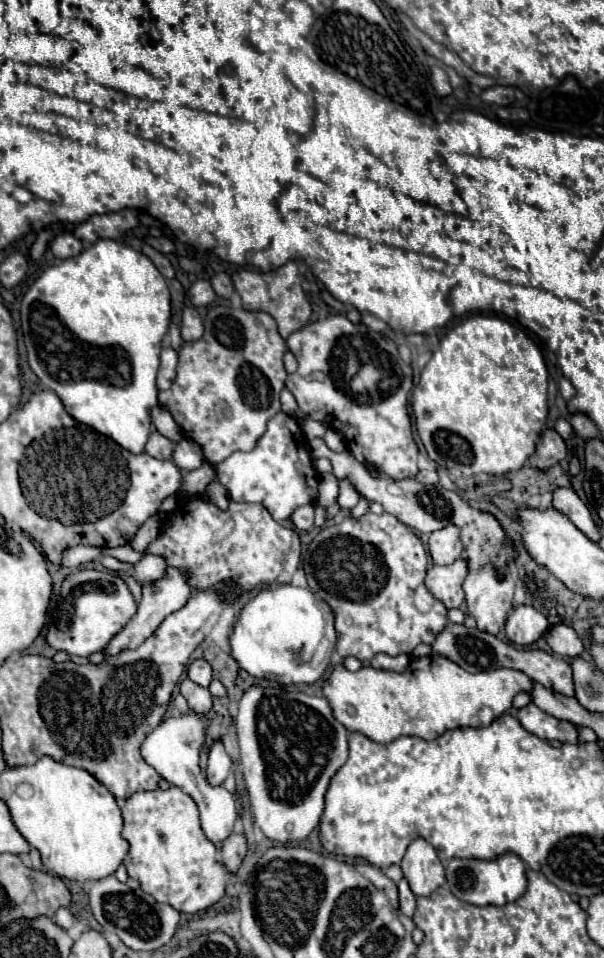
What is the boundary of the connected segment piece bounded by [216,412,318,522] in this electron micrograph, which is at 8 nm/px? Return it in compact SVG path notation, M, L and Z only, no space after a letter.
M278 412L270 422L264 436L256 442L252 452L234 452L216 466L218 482L228 490L234 502L258 502L276 522L290 518L292 510L302 504L316 502L318 474L312 468L308 442L294 416Z

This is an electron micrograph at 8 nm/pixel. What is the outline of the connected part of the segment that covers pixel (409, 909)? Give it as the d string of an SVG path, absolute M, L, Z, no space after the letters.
M402 878L398 882L398 890L400 890L400 912L408 918L414 916L414 910L416 910L416 896L412 894L410 886L408 886L408 880Z

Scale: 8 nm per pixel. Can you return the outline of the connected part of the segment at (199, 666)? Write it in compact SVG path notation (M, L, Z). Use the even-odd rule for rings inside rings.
M194 660L188 668L188 678L200 686L208 686L212 680L212 668L206 660Z

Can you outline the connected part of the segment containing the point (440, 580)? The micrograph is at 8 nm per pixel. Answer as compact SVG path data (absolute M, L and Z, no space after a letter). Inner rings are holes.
M458 558L450 566L434 564L428 570L426 586L438 600L444 602L446 608L460 608L464 602L462 582L466 576L468 576L468 564L464 558Z

